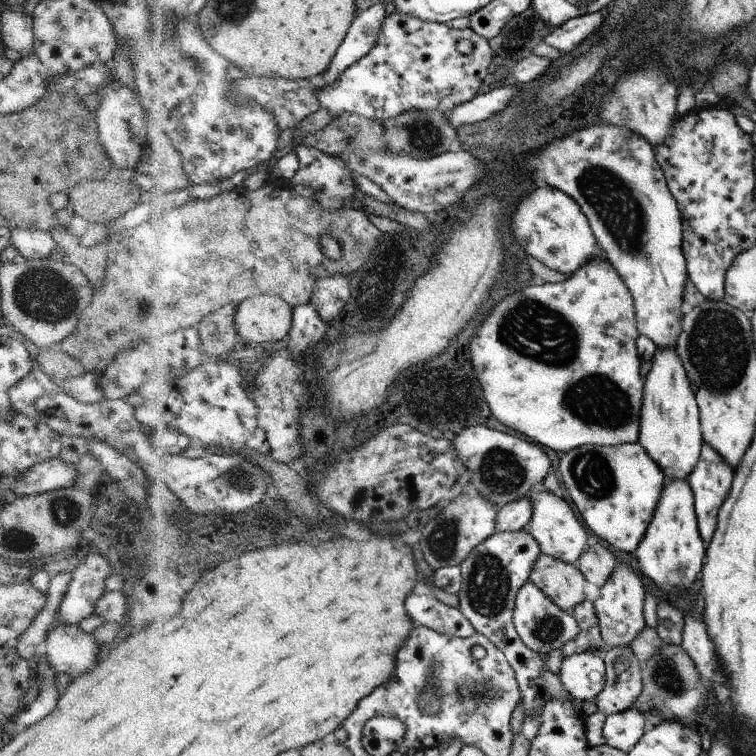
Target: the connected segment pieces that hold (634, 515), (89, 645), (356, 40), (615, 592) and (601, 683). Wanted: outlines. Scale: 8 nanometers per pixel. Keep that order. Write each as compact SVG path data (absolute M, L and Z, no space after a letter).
M639 441L618 446L589 444L560 454L562 482L592 534L620 552L632 552L652 518L666 482L665 472Z
M54 619L48 627L42 651L55 674L70 670L84 674L96 666L98 642L92 631L83 630L77 624L60 624Z
M381 2L374 8L371 8L366 14L360 14L356 17L346 42L342 44L342 48L338 51L337 57L334 58L328 72L324 72L323 86L334 86L340 76L344 72L348 72L348 68L354 66L358 61L362 60L366 54L370 54L374 50L378 36L382 32L382 26L386 22L388 12L386 14L386 6L388 2Z
M622 562L616 564L614 572L606 580L606 584L600 588L600 595L593 604L606 649L630 646L632 640L647 625L644 622L645 600L642 578L634 572L631 566L622 566Z
M586 651L564 657L558 676L572 699L586 702L605 689L608 671L601 654Z

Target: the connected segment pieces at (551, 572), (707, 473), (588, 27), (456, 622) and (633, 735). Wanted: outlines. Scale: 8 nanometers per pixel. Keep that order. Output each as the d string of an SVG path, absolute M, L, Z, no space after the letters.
M544 553L537 558L529 578L529 582L537 583L562 610L569 612L586 600L586 581L576 564Z
M703 444L697 468L687 479L696 495L698 526L706 542L712 540L712 534L716 530L716 520L718 520L718 508L726 500L730 492L730 482L734 478L729 463L725 458L722 460L720 456L722 456L720 451Z
M602 10L571 18L566 21L565 25L553 28L543 41L548 46L553 46L556 50L566 53L576 48L580 42L584 42L592 32L596 32L602 22L604 22Z
M410 593L405 604L414 624L453 637L468 638L477 632L473 623L458 607L446 606L446 603L432 596Z
M636 706L614 715L607 715L604 723L606 743L627 754L645 736L649 728L645 714Z

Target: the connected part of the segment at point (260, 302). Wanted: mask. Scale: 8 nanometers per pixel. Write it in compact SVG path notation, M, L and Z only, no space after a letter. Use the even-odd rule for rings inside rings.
M260 293L238 308L237 322L238 332L250 342L283 341L292 332L294 308L283 295Z

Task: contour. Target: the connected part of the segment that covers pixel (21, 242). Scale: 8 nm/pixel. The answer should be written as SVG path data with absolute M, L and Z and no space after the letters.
M14 228L11 230L12 245L18 249L20 255L28 259L48 259L52 250L56 250L57 243L51 235L44 231Z

